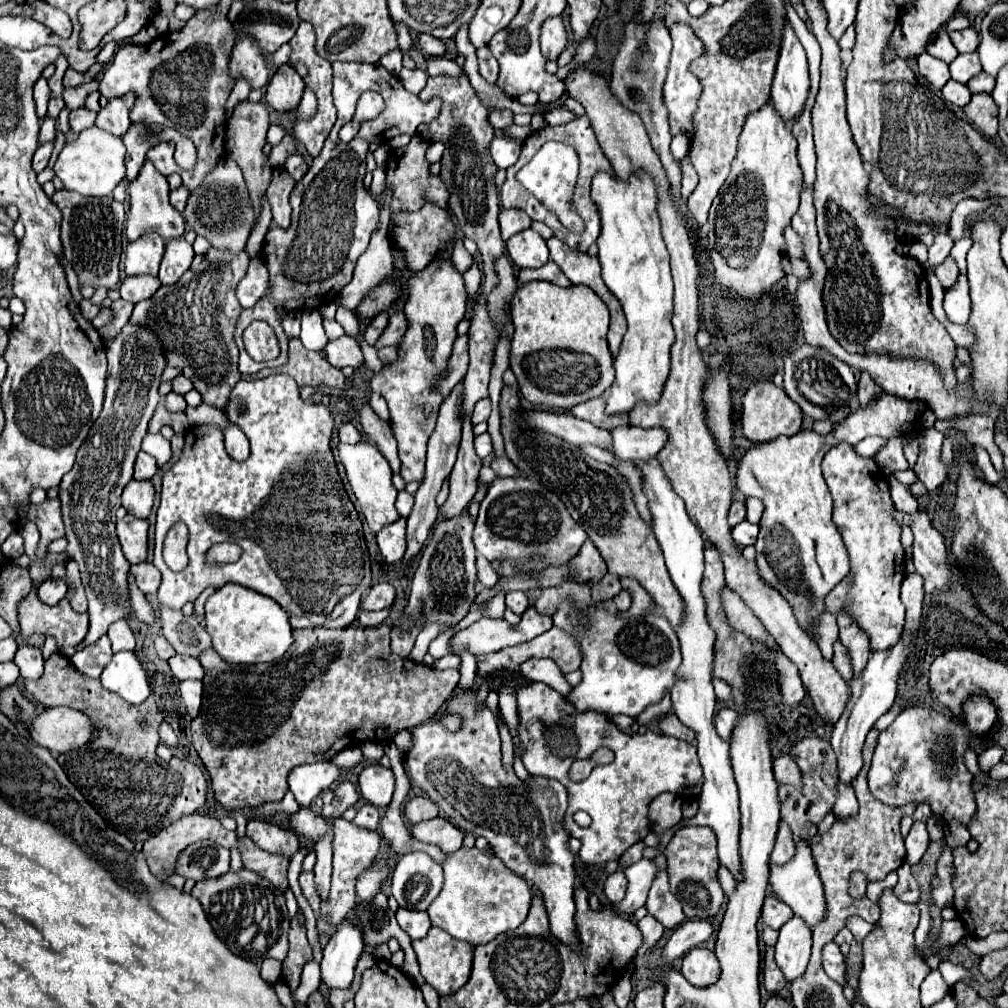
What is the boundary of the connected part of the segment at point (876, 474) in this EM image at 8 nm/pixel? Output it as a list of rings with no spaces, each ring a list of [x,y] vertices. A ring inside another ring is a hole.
[[[837,445],[835,449],[831,449],[823,457],[821,469],[823,469],[825,483],[829,485],[829,491],[833,495],[833,521],[843,535],[851,559],[851,573],[845,577],[845,581],[839,583],[839,587],[833,589],[833,593],[827,595],[827,611],[829,613],[847,611],[859,623],[859,627],[869,635],[871,649],[891,649],[891,645],[899,641],[905,625],[905,605],[899,599],[901,581],[905,579],[905,551],[899,541],[901,529],[895,525],[895,521],[891,521],[891,509],[895,507],[889,495],[887,479],[873,459],[859,457],[851,445]]]

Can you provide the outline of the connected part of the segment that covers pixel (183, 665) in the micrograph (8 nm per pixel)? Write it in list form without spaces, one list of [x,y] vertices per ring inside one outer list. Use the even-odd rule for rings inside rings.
[[[173,655],[169,659],[171,671],[179,681],[185,679],[201,679],[203,677],[203,667],[199,663],[199,659],[195,657],[183,657],[183,655]]]

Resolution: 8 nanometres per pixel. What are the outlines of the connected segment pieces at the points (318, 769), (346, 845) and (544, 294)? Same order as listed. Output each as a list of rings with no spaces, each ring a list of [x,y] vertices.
[[[331,761],[299,765],[289,775],[289,789],[303,807],[311,807],[313,799],[333,787],[341,777],[341,769]]]
[[[345,819],[335,821],[335,839],[333,839],[333,873],[331,873],[331,889],[329,897],[321,903],[319,915],[327,915],[331,925],[339,925],[347,913],[355,907],[355,881],[367,865],[377,857],[381,847],[381,835],[371,829],[363,829],[355,823],[349,823]]]
[[[535,281],[535,283],[527,283],[527,285],[521,285],[511,301],[511,313],[513,313],[513,325],[515,325],[515,335],[513,335],[513,341],[511,341],[511,371],[515,373],[517,377],[517,383],[519,383],[519,389],[521,389],[521,395],[533,403],[533,405],[551,405],[551,407],[561,407],[561,409],[571,409],[587,399],[593,399],[593,397],[599,397],[603,395],[611,383],[613,383],[613,377],[615,377],[615,369],[613,369],[613,357],[611,357],[611,351],[607,347],[607,327],[609,327],[609,313],[607,313],[607,307],[603,305],[603,301],[599,301],[599,297],[595,297],[595,293],[589,293],[585,289],[585,285],[573,285],[571,289],[563,289],[563,287],[557,287],[557,285],[551,285],[547,281]]]

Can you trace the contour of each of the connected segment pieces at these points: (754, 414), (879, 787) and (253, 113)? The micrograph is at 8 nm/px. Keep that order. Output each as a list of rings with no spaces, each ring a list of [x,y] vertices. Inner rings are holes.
[[[761,381],[749,387],[749,391],[743,395],[743,433],[749,441],[753,443],[767,443],[773,441],[781,435],[795,435],[801,429],[803,423],[803,413],[799,409],[799,405],[795,405],[787,393],[779,387],[775,387],[771,381]]]
[[[971,695],[961,705],[959,717],[955,717],[945,707],[933,709],[933,707],[925,707],[917,701],[909,703],[895,717],[895,721],[885,731],[879,733],[877,749],[873,755],[873,767],[869,769],[869,789],[871,789],[873,797],[891,807],[901,807],[905,803],[917,803],[917,805],[929,803],[931,813],[936,817],[944,819],[945,822],[955,819],[967,827],[971,823],[971,817],[977,811],[977,805],[975,805],[975,797],[973,797],[973,773],[969,773],[963,755],[967,749],[971,749],[969,739],[973,735],[983,737],[983,733],[989,733],[991,727],[995,725],[995,721],[997,721],[997,707],[985,695]]]
[[[243,101],[231,121],[229,121],[229,127],[227,127],[227,135],[225,135],[225,149],[227,149],[227,155],[237,161],[237,165],[241,167],[243,171],[243,177],[247,181],[247,187],[249,187],[249,193],[251,193],[251,199],[255,201],[255,211],[259,213],[261,211],[261,195],[265,193],[269,181],[271,181],[271,173],[273,173],[273,167],[269,165],[267,157],[263,155],[263,145],[265,145],[265,133],[269,129],[269,117],[267,117],[267,107],[265,103],[247,103]]]

